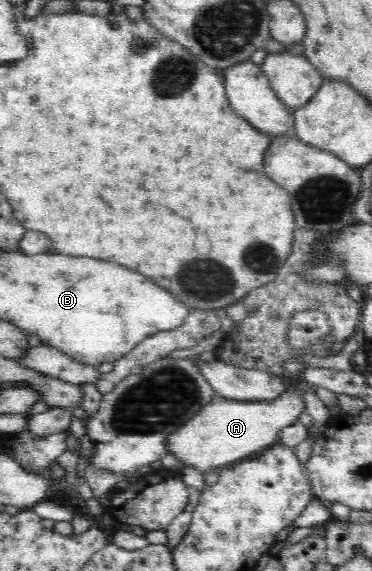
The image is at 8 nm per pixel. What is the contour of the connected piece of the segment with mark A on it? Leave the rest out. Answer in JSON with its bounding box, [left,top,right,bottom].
[164,386,305,472]

